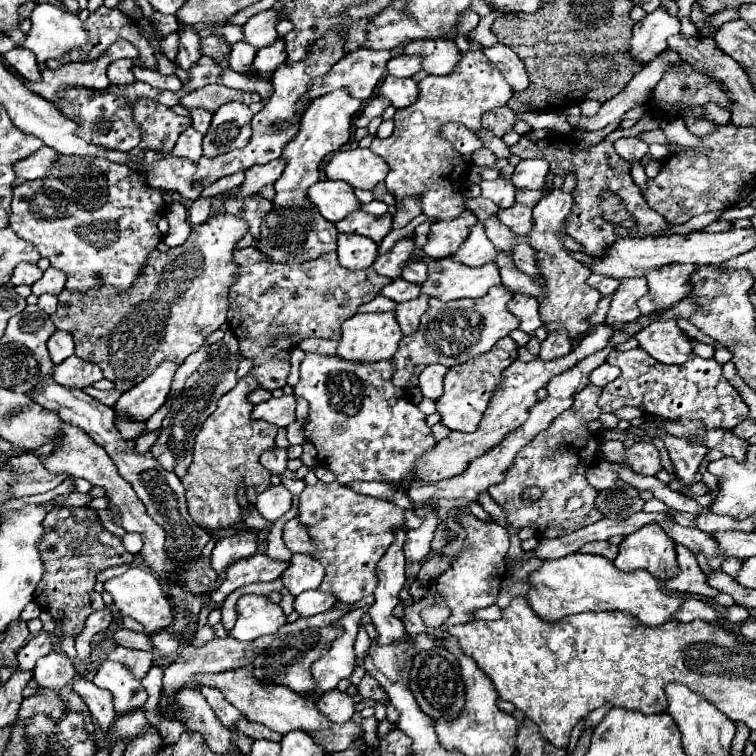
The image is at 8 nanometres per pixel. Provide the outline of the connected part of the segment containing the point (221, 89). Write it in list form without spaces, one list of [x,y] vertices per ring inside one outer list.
[[[209,84],[209,86],[203,86],[203,88],[193,90],[187,96],[183,96],[181,106],[185,106],[185,108],[205,108],[205,110],[215,112],[219,106],[223,106],[227,102],[235,102],[235,100],[249,106],[253,102],[261,102],[261,96],[253,94],[253,92],[245,92],[245,90]]]

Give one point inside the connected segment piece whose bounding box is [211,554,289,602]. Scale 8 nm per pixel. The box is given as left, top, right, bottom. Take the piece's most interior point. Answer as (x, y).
(258, 568)

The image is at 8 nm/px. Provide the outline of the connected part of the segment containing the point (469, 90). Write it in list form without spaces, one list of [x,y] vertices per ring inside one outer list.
[[[471,42],[469,50],[461,52],[459,66],[445,76],[427,76],[419,82],[419,98],[413,106],[395,112],[395,132],[381,140],[373,138],[371,150],[379,154],[389,164],[389,174],[385,178],[387,188],[395,194],[397,206],[405,196],[417,196],[423,214],[429,218],[451,220],[457,218],[465,208],[465,196],[457,190],[451,173],[466,173],[469,169],[463,156],[455,152],[449,142],[439,136],[441,126],[447,122],[461,122],[471,132],[481,130],[481,116],[487,110],[505,106],[513,96],[511,86],[503,80],[501,72],[485,58],[481,44]]]

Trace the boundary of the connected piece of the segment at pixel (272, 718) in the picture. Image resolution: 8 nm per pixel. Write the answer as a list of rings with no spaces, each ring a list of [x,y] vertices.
[[[243,666],[239,670],[231,670],[231,672],[223,672],[223,674],[199,674],[199,678],[195,678],[195,686],[211,686],[211,688],[221,690],[223,696],[227,698],[227,702],[231,702],[235,708],[239,708],[241,714],[249,722],[263,724],[273,732],[287,734],[291,730],[305,730],[315,738],[315,742],[319,746],[323,746],[331,754],[349,748],[357,738],[363,736],[363,730],[359,724],[355,724],[351,720],[345,724],[329,722],[317,710],[315,704],[307,702],[303,696],[295,694],[287,686],[265,686],[265,684],[261,684],[257,678],[253,678],[251,666]]]

